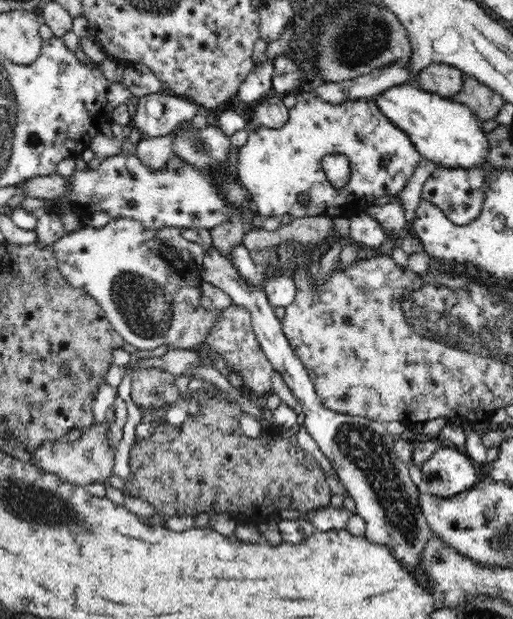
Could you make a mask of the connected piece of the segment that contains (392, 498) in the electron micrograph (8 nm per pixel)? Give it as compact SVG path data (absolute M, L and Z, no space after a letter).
M211 248L205 252L200 270L202 280L220 288L228 294L233 304L239 305L251 315L252 327L261 350L274 368L281 374L287 388L305 413L305 428L317 443L319 450L329 459L335 474L351 495L357 514L366 524L367 541L385 545L392 555L410 572L421 574L421 552L432 538L432 528L423 517L419 505L419 492L409 475L408 462L400 460L394 451L396 438L387 432L387 424L361 416L351 416L330 411L322 406L322 401L307 375L305 365L293 352L282 329L281 321L275 315L274 307L268 301L261 287L249 285L233 266L227 255Z

